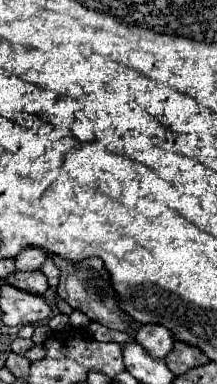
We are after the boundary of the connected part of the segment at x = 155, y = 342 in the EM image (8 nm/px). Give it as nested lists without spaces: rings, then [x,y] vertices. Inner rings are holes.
[[[142,325],[136,333],[136,343],[144,347],[144,351],[154,359],[164,359],[172,349],[172,333],[166,327],[158,325]]]

